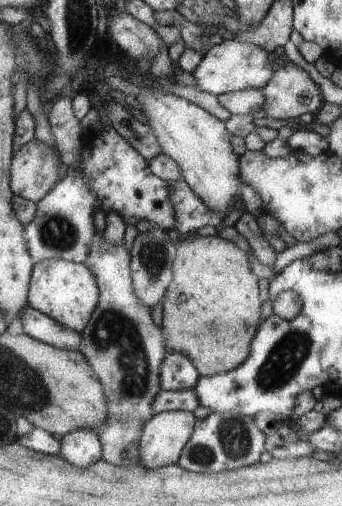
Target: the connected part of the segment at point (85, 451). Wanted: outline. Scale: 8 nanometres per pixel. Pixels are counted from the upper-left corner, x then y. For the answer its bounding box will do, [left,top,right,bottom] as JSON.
[58,430,102,468]

